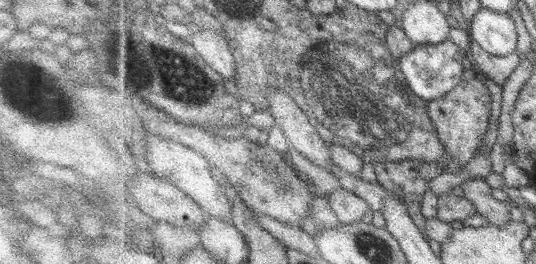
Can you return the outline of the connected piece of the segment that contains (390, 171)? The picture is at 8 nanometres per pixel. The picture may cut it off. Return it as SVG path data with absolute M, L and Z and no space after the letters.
M394 162L374 164L378 183L395 195L402 198L413 221L423 232L423 236L430 239L425 230L426 218L421 214L421 202L425 192L429 191L429 183L443 173L443 166L417 162Z

